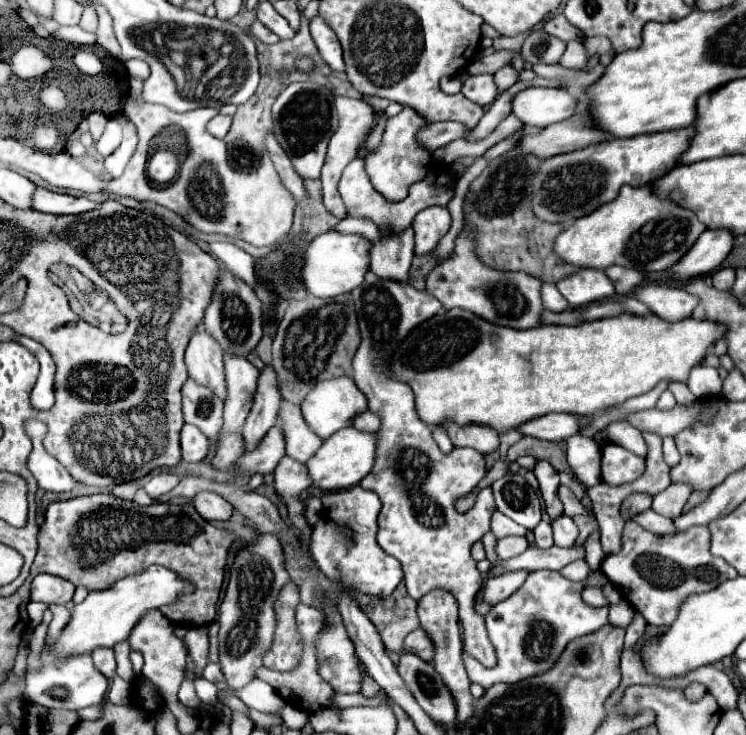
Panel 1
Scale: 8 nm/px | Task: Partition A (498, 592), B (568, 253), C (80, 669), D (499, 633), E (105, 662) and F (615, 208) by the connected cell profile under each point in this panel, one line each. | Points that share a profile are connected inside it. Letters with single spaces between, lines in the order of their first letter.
A
B F
C
D
E

